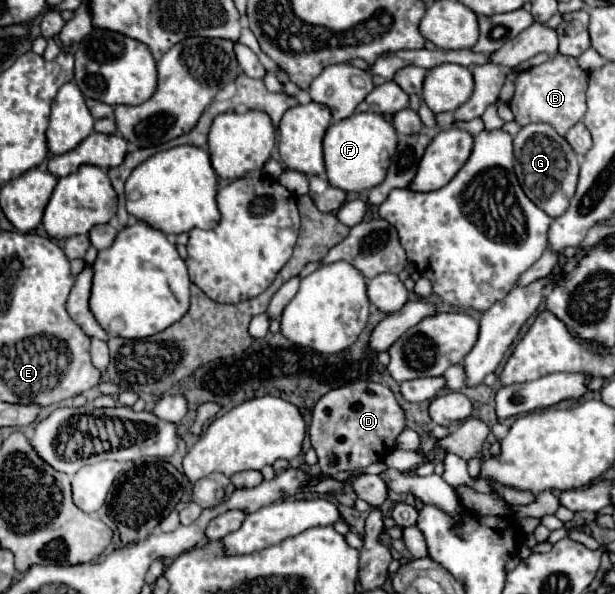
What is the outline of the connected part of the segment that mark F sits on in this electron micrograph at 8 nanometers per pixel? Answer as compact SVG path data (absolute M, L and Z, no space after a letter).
M359 112L329 126L323 138L323 154L329 184L345 192L363 192L385 180L391 156L397 150L397 130L381 114Z

